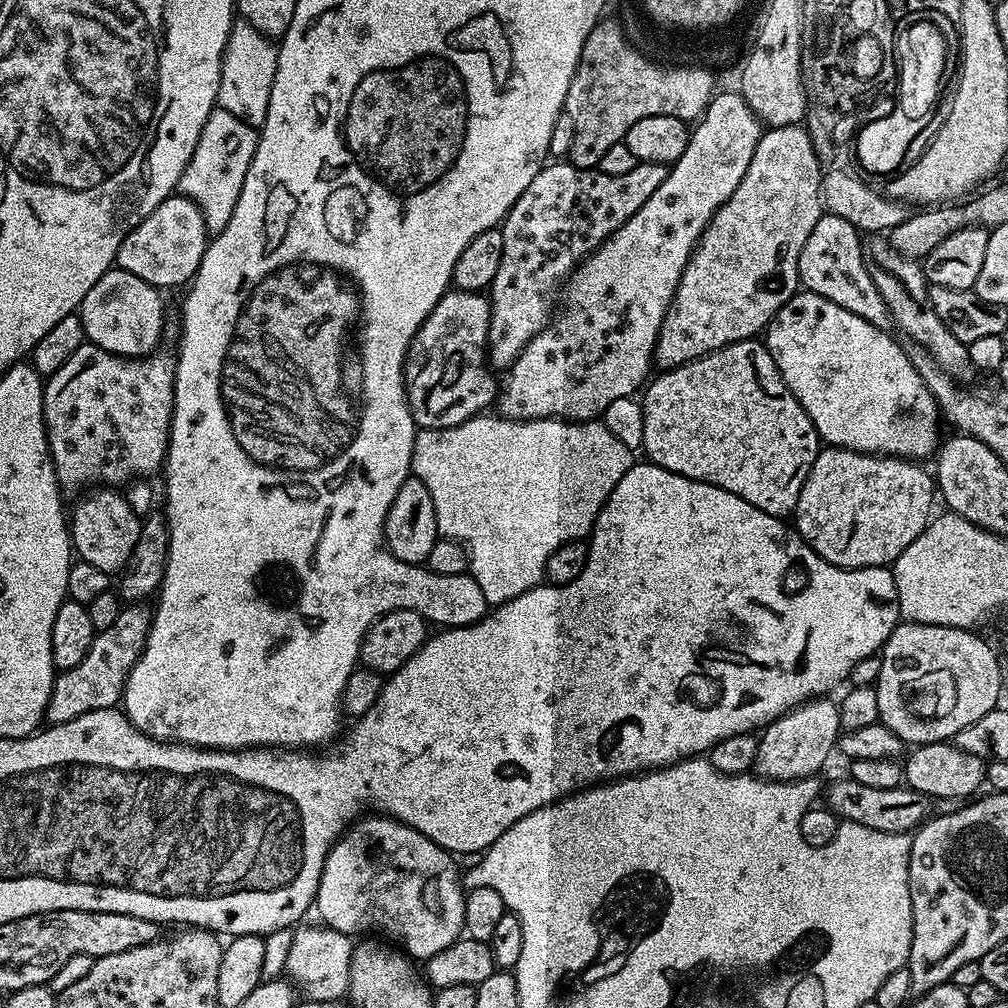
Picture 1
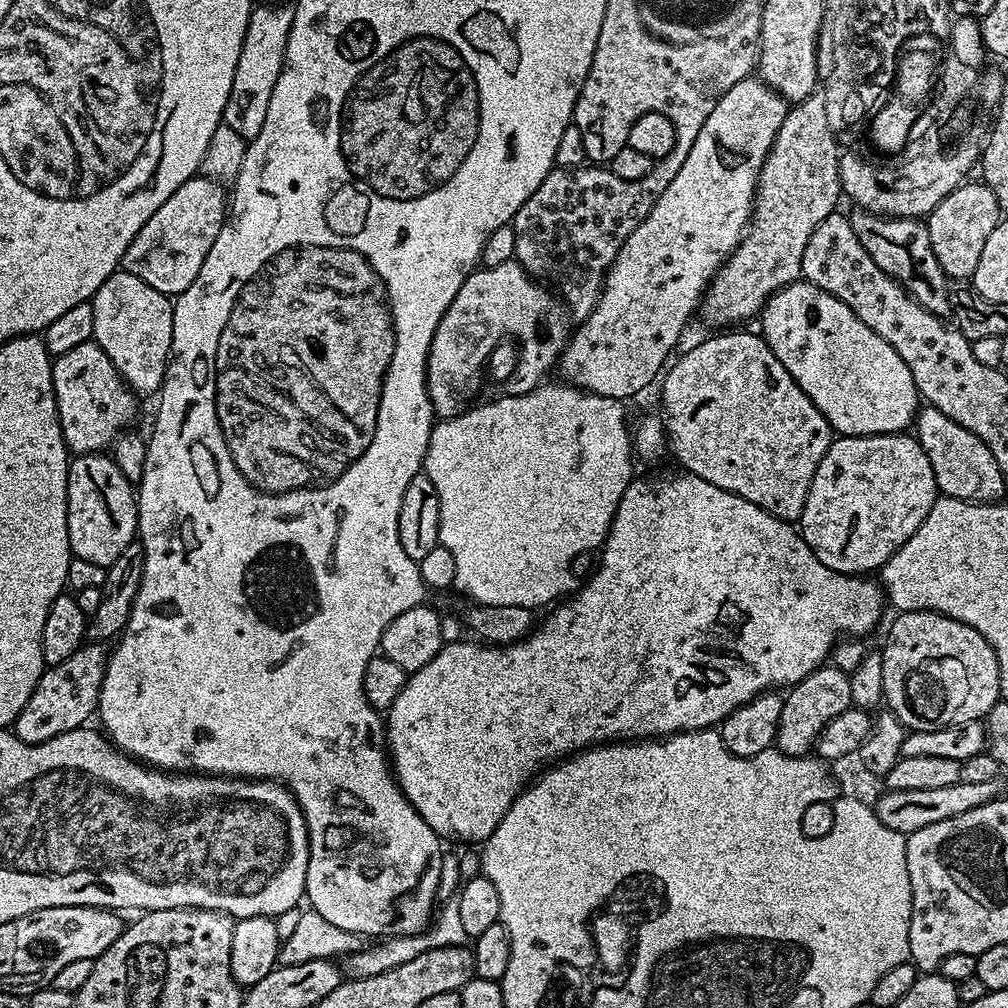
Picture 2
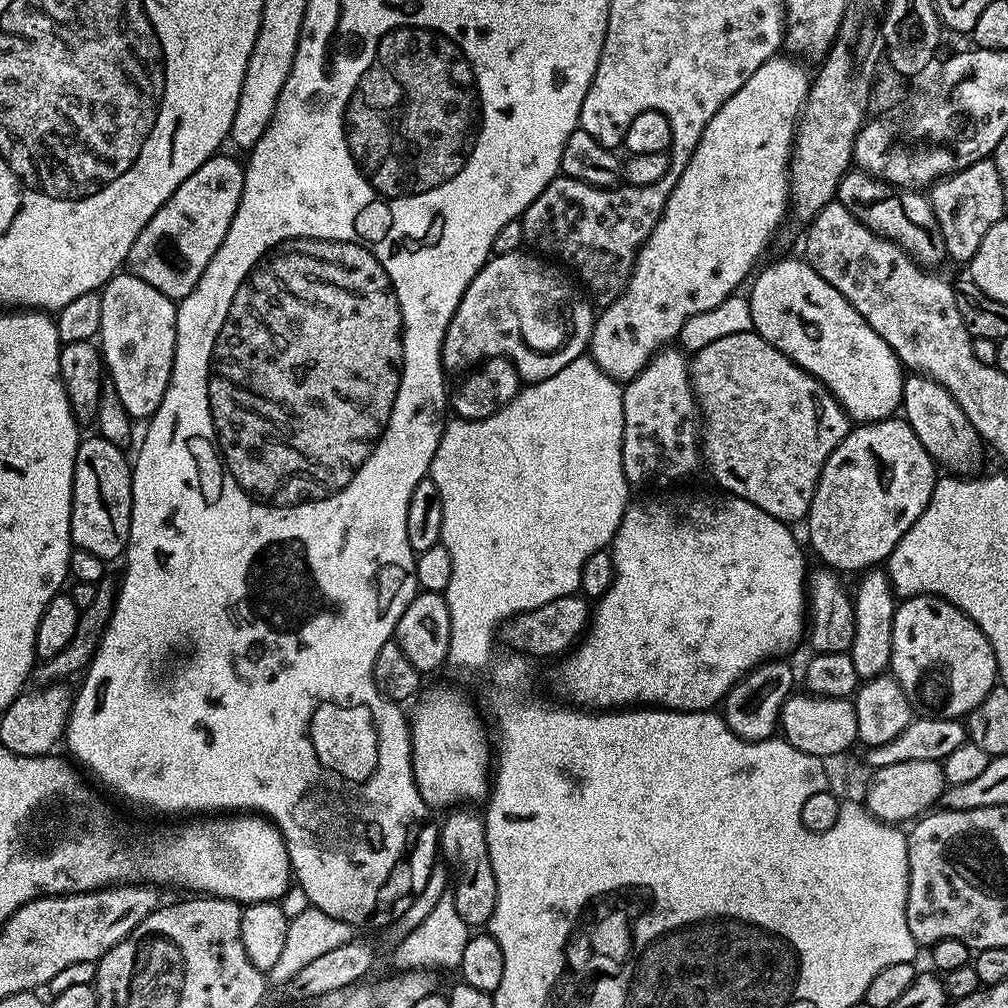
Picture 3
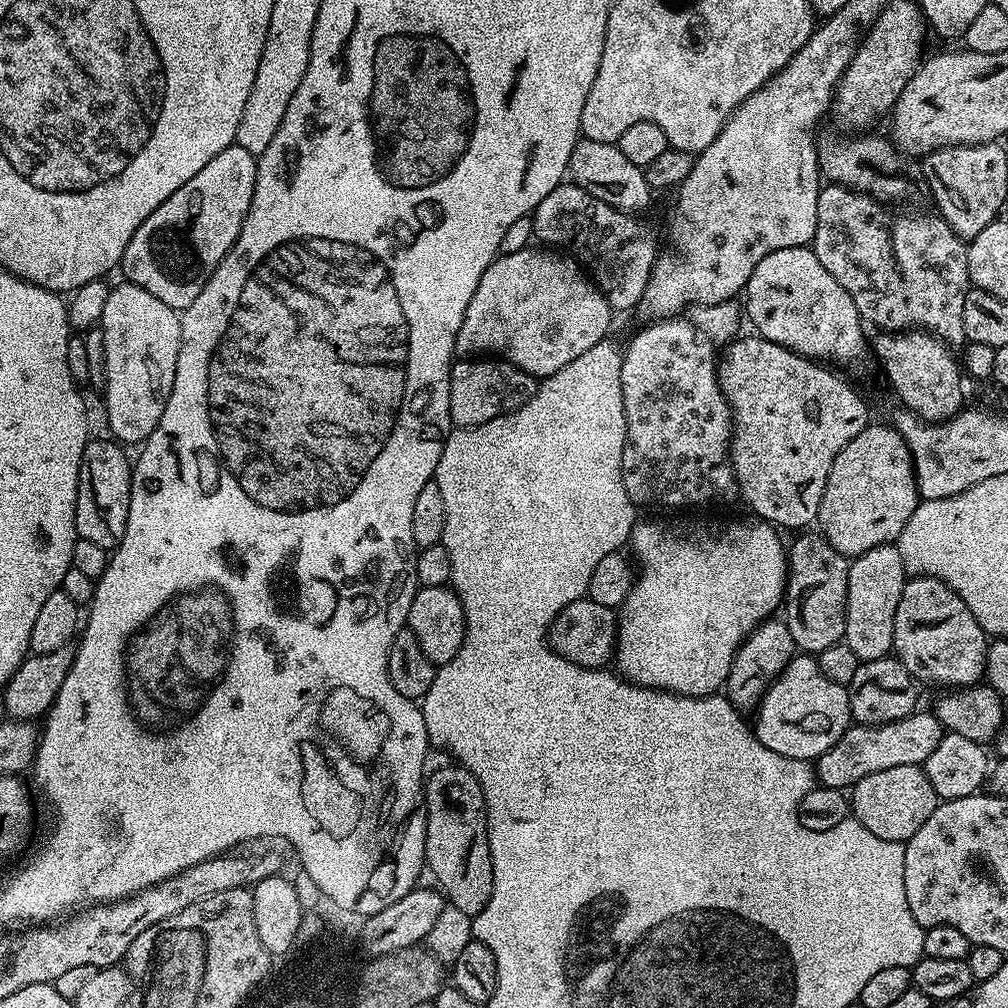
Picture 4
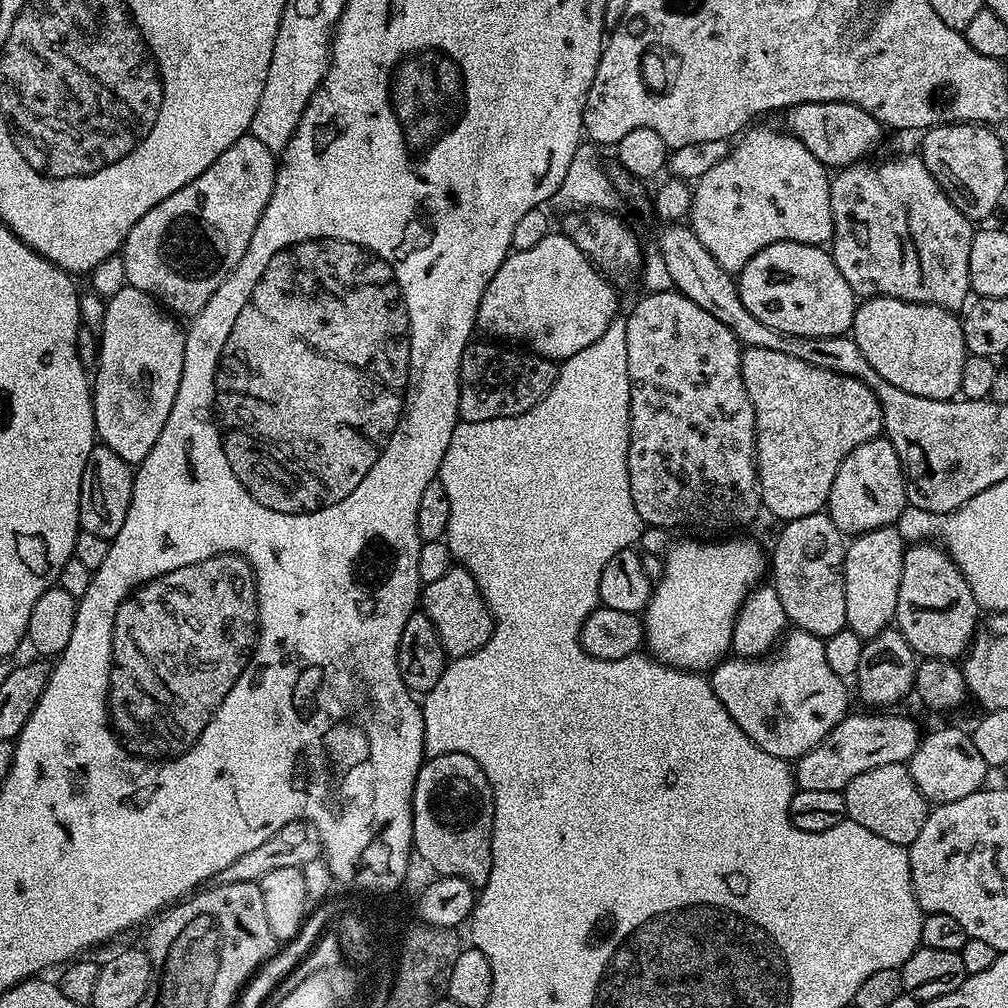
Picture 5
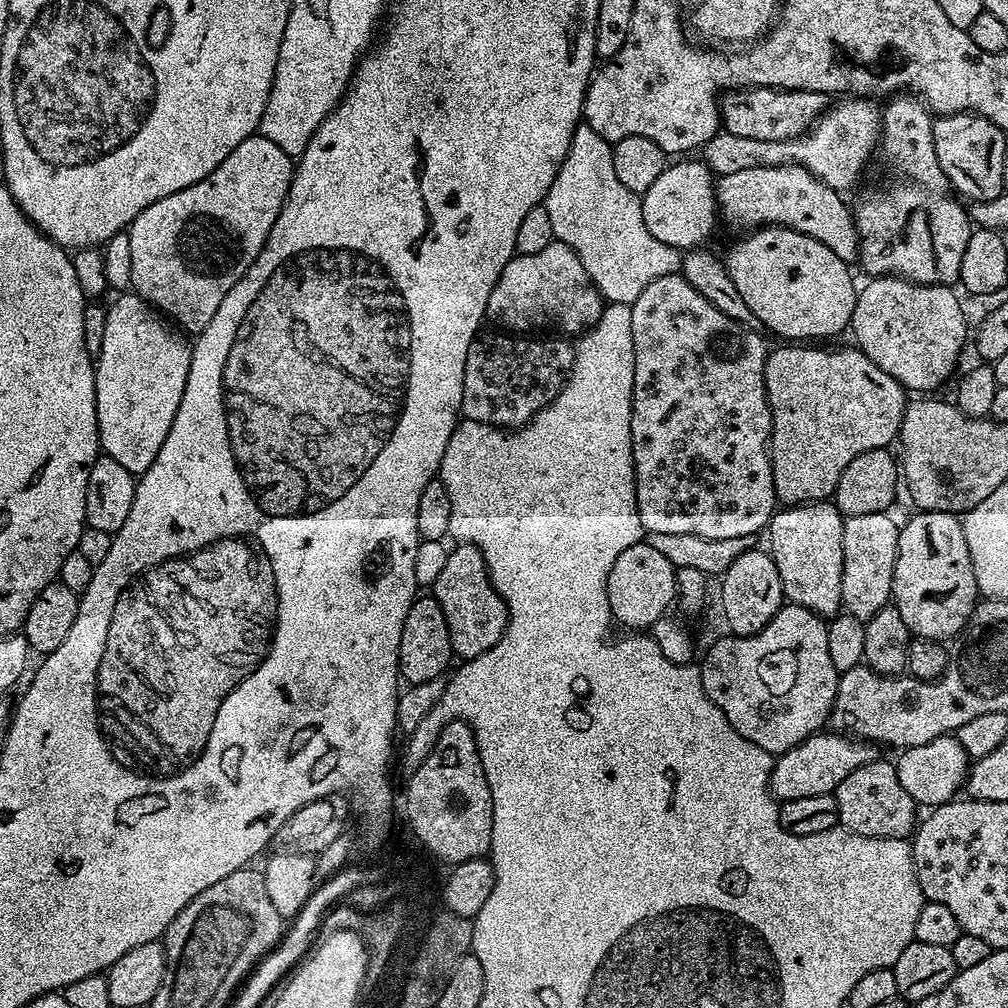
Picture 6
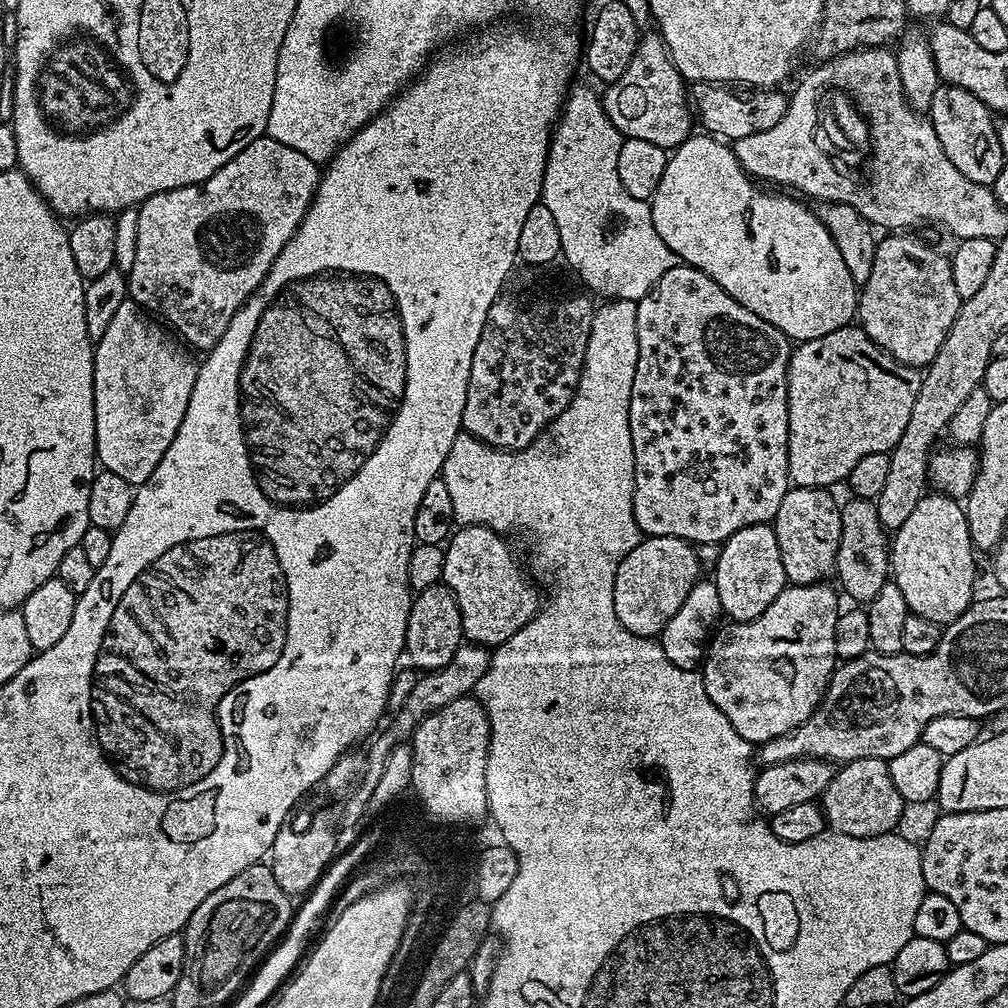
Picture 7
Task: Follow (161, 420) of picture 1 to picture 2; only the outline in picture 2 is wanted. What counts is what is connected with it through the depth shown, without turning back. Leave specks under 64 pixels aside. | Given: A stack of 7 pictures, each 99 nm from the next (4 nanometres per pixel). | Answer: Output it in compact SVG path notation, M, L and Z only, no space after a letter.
M94 342L76 346L52 362L54 394L62 438L69 453L103 453L122 430L133 427L136 420L137 393L120 377L120 371Z

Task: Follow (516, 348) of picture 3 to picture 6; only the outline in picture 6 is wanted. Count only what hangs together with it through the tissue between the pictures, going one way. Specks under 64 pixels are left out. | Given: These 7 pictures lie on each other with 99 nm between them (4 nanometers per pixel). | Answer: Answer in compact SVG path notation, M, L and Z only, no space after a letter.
M553 238L546 250L525 256L517 254L510 262L506 262L502 274L498 274L498 282L494 282L494 290L490 290L487 315L491 319L493 316L501 324L497 324L501 329L511 330L516 334L528 334L531 333L531 328L544 328L559 320L562 331L580 334L598 322L598 318L604 313L605 303L590 274L586 274L586 266L582 266L578 254L574 254L574 250L570 250L570 246L566 246L561 240Z

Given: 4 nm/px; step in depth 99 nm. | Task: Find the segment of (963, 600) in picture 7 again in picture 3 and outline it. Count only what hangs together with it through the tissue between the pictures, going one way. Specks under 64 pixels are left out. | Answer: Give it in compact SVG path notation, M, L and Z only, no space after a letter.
M909 596L896 605L892 619L892 663L890 675L896 679L906 698L917 709L929 716L942 716L946 720L967 717L980 706L982 698L997 687L996 655L982 630L961 608L954 607L941 596Z

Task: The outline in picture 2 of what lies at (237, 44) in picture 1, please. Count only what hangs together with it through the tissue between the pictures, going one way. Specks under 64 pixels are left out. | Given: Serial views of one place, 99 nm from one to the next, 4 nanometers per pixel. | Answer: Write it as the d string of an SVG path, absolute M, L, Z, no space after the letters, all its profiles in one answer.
M264 4L253 7L250 22L246 30L246 38L242 42L242 54L238 58L238 70L234 70L234 86L230 90L230 98L226 102L223 123L230 126L230 130L242 134L245 142L253 140L262 130L262 122L266 122L266 110L270 107L270 94L274 94L274 82L278 82L278 74L282 74L286 42L292 25L292 8L284 4Z

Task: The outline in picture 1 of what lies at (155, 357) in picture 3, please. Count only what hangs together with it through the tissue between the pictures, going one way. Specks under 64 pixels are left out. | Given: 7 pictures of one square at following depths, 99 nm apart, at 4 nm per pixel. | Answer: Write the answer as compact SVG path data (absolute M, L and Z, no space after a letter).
M109 268L106 274L102 274L102 278L98 278L98 282L94 282L94 286L90 286L90 291L86 298L82 298L78 309L87 343L96 344L102 350L113 352L115 356L135 358L155 353L156 343L164 332L164 300L160 296L163 296L161 289L155 288L153 284L142 282L142 278L121 268Z

